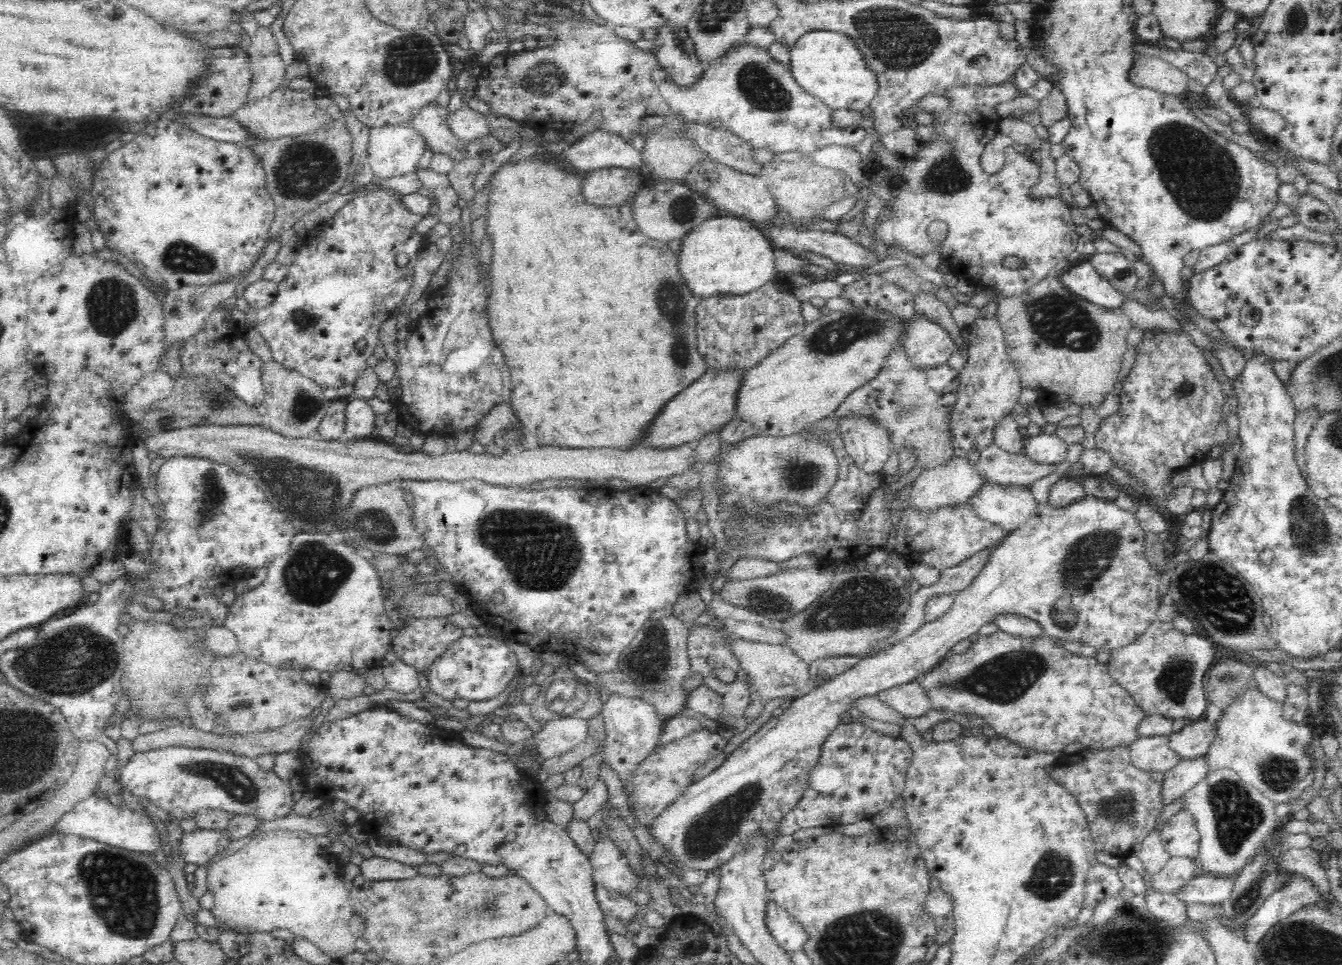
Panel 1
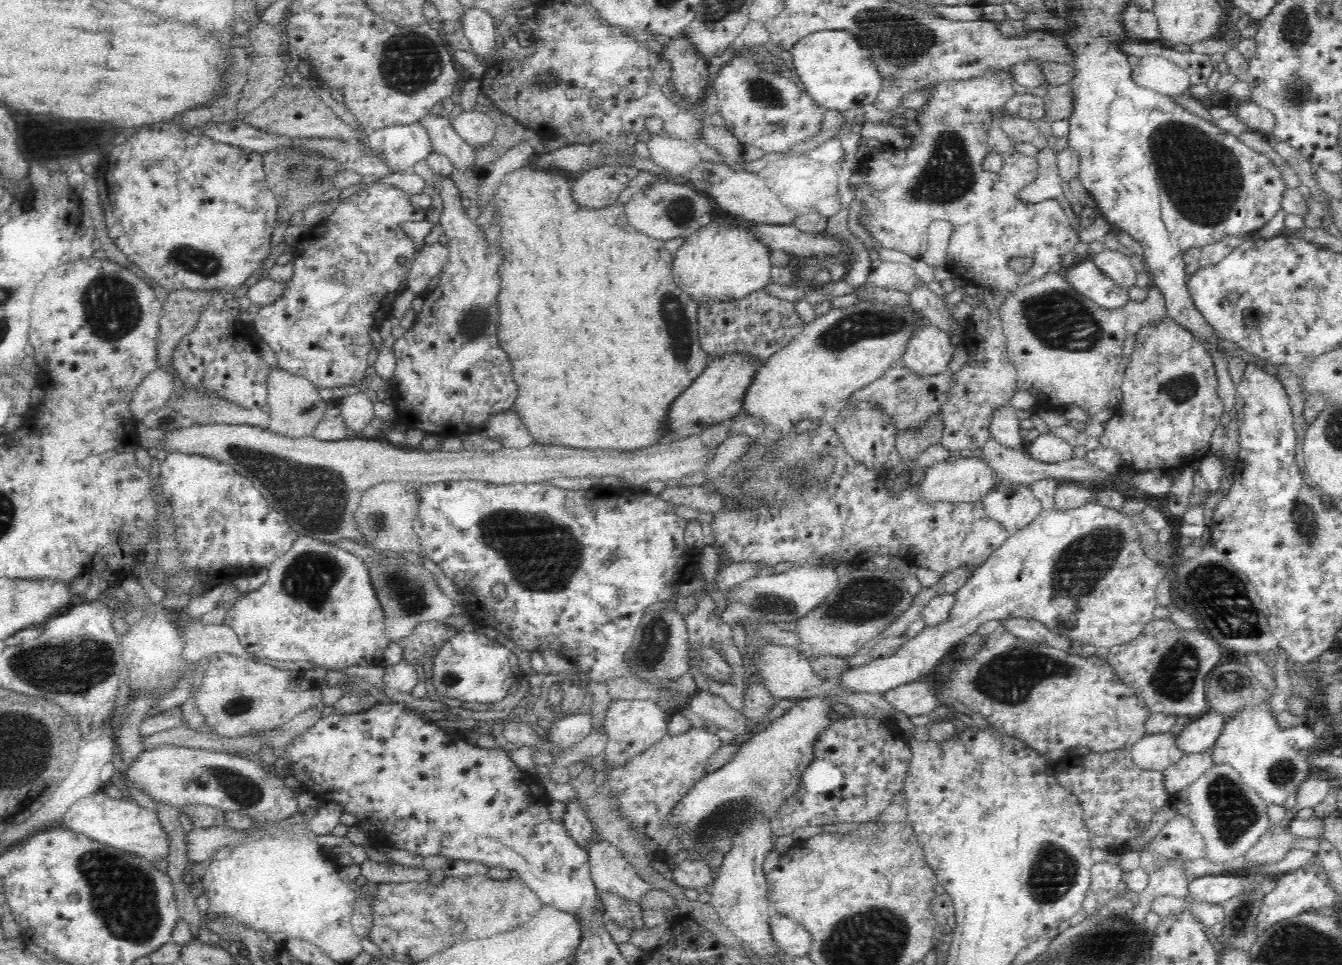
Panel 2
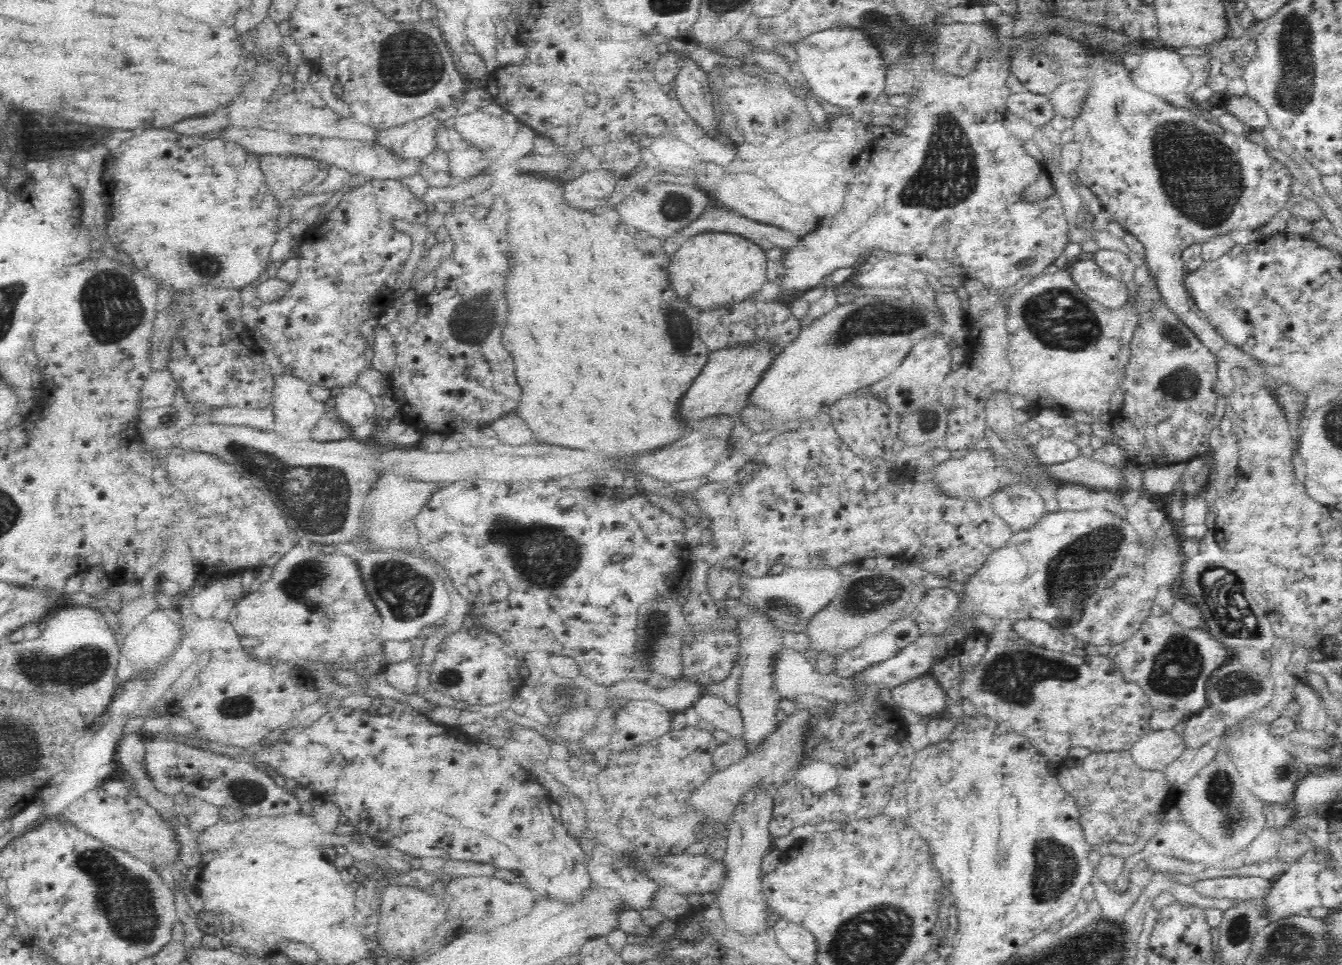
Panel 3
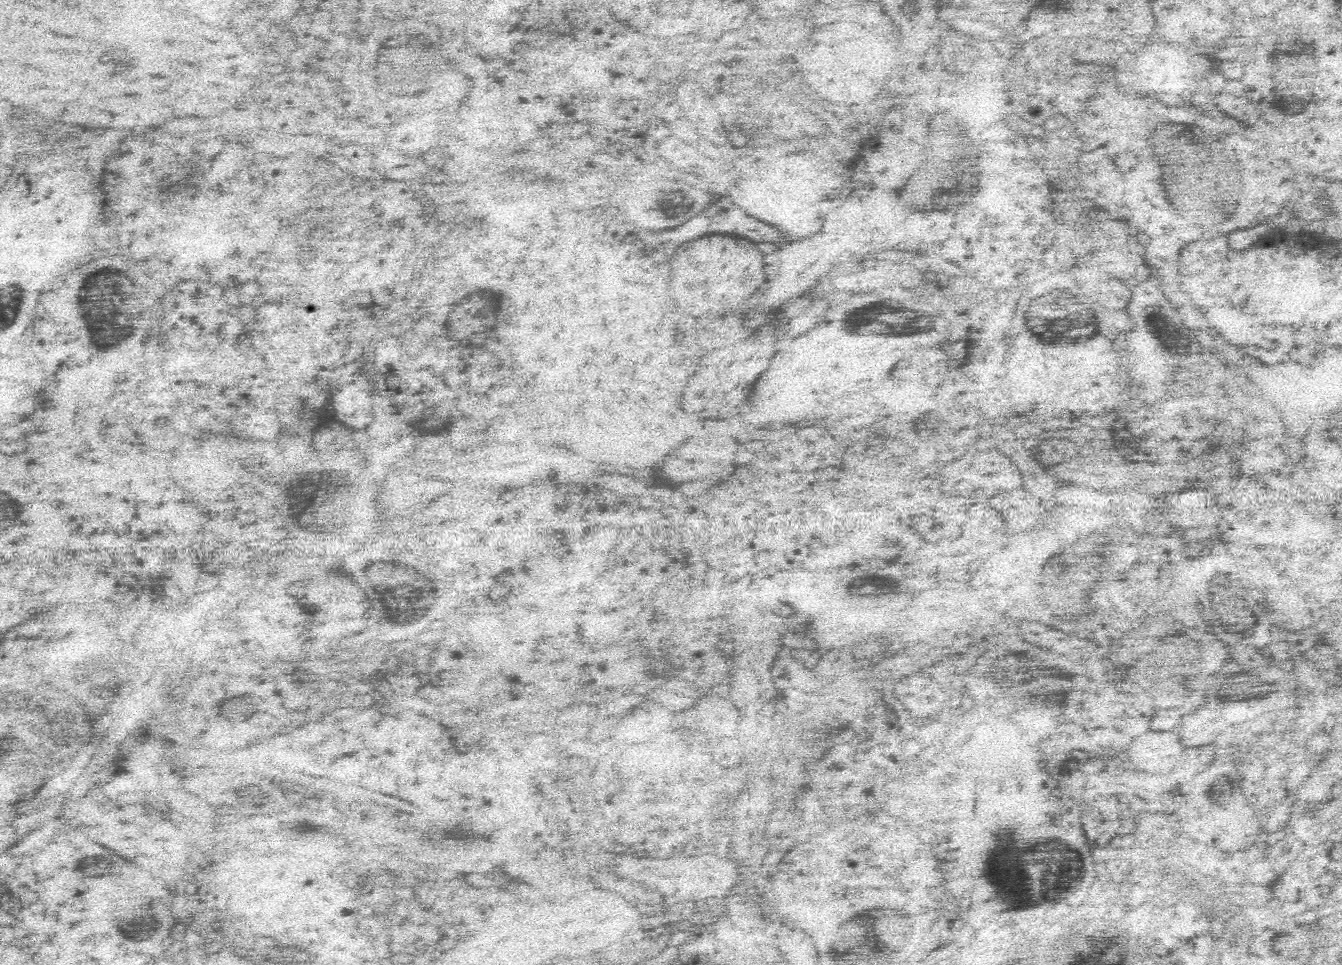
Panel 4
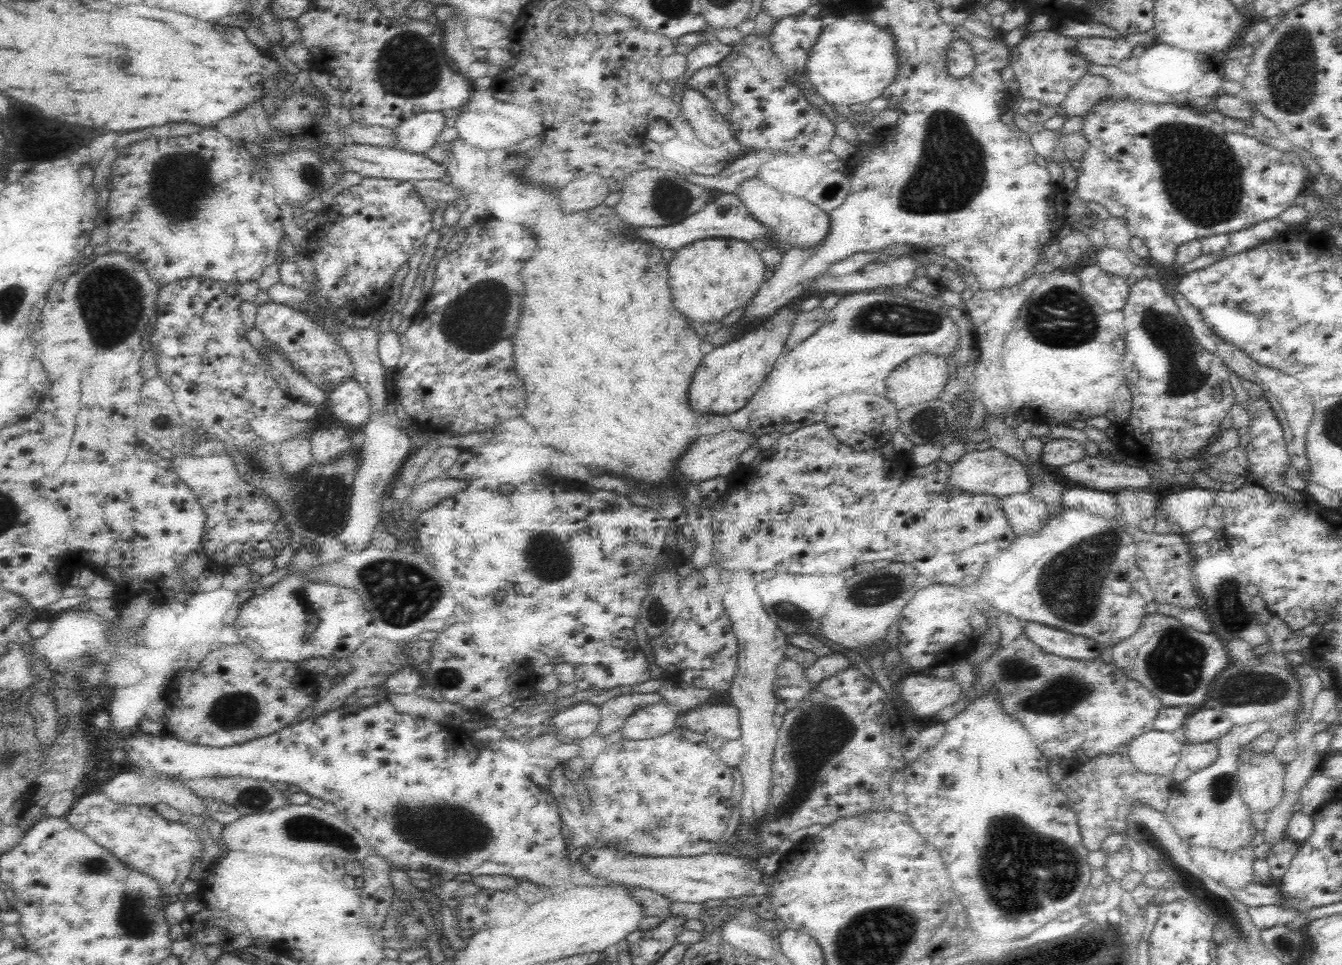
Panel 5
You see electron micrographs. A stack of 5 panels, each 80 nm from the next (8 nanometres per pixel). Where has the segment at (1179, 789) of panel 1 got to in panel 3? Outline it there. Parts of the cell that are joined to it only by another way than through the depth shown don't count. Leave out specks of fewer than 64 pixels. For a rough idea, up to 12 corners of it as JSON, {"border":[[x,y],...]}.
{"border":[[1213,744],[1184,752],[1164,770],[1171,787],[1213,761]]}

